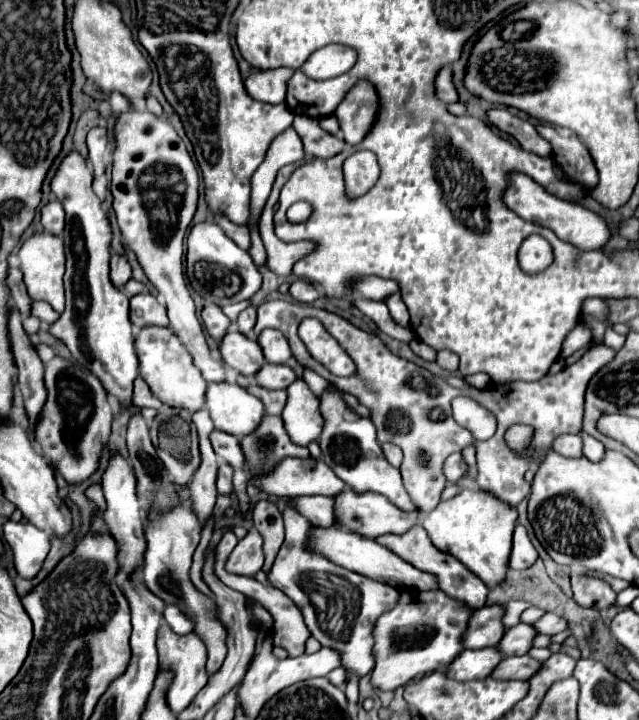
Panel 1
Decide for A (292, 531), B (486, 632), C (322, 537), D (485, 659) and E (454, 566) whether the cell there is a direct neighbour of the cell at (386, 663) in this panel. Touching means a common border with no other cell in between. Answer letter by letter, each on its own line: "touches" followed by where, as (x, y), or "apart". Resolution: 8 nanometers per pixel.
A: touches (373, 627)
B: touches (464, 630)
C: touches (417, 589)
D: touches (452, 660)
E: touches (454, 599)

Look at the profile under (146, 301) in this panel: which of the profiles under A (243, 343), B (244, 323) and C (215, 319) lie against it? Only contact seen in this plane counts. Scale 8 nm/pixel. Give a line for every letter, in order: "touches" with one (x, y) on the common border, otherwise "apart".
A: apart
B: apart
C: apart

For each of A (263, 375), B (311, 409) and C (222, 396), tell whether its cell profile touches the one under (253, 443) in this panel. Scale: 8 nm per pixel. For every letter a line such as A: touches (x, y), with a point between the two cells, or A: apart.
A: apart
B: touches (289, 435)
C: touches (254, 429)

